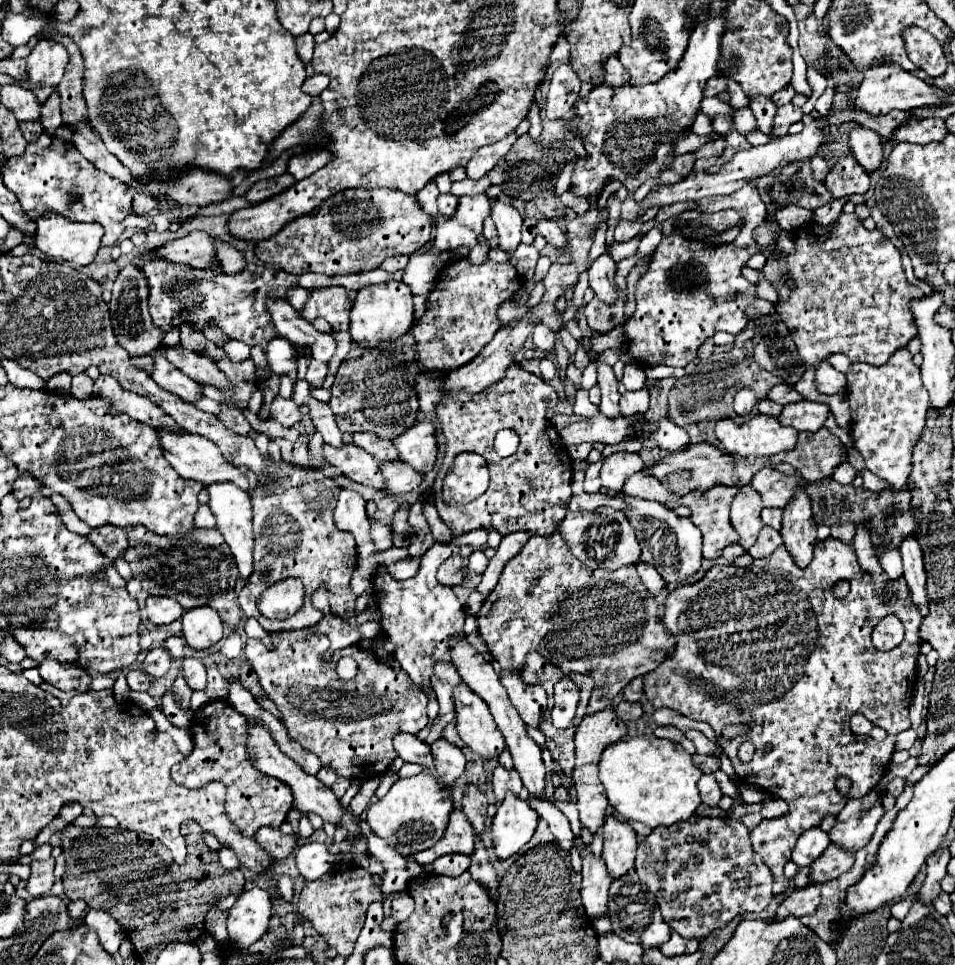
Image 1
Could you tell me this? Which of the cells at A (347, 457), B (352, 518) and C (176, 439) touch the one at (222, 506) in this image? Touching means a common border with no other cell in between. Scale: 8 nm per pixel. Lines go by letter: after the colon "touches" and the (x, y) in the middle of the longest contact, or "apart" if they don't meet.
A: apart
B: apart
C: touches (229, 481)

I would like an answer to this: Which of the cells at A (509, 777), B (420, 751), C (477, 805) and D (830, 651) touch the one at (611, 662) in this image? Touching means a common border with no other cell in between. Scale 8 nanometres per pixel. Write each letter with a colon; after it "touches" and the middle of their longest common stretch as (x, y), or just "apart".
A: apart
B: apart
C: apart
D: touches (667, 652)

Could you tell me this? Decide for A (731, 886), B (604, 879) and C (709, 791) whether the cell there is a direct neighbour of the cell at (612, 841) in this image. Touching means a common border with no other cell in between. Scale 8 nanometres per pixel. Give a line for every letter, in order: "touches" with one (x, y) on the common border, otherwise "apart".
A: touches (635, 854)
B: touches (606, 868)
C: apart

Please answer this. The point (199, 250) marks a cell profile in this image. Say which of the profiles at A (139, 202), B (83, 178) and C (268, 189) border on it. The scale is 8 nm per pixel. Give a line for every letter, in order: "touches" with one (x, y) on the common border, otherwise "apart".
A: apart
B: apart
C: apart

